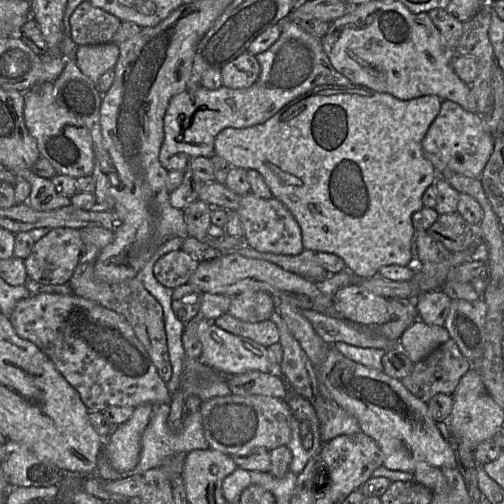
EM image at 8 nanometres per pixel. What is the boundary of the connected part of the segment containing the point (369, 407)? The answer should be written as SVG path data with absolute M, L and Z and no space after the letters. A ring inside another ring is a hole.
M330 346L325 360L316 371L318 379L326 387L331 400L353 415L358 421L360 431L376 441L383 455L384 467L389 470L410 473L420 463L438 468L457 468L455 451L449 440L450 429L447 422L437 423L433 419L427 403L407 390L401 380L347 359L334 346Z

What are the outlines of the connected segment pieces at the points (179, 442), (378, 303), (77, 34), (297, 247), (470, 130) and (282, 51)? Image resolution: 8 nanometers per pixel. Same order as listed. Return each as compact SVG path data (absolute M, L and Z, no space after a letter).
M170 403L157 404L154 407L153 415L146 426L141 439L141 455L138 465L130 472L119 473L114 470L109 462L100 457L96 473L103 480L118 480L131 475L143 475L147 470L160 467L171 455L176 453L189 453L195 449L208 449L209 444L204 436L202 417L200 410L190 413L185 419L179 432L173 432L168 426Z
M360 283L338 289L332 302L335 313L361 326L381 325L394 318L388 299L368 291Z
M82 2L72 13L70 34L78 45L96 45L112 42L122 21L116 16L91 4Z
M249 192L240 197L236 213L244 227L245 244L261 253L298 255L303 252L301 228L287 207L276 198L262 199Z
M443 100L437 117L422 140L424 155L433 164L439 175L442 172L453 172L478 180L493 148L494 137L492 133L484 129L481 117L465 110L451 100Z
M290 19L282 22L281 33L277 41L266 51L255 56L261 66L261 70L258 79L250 87L231 89L221 85L216 90L208 90L201 85L194 93L184 90L170 99L164 116L164 140L159 152L159 161L162 166L166 168L169 158L177 153L185 153L190 158L199 156L210 157L214 154L215 138L223 129L247 128L262 124L286 104L318 86L334 84L350 87L353 84L333 67L323 50L321 38L304 31L297 22Z

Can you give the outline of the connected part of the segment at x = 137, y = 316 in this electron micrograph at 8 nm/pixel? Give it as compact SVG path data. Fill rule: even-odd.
M86 227L79 230L83 240L83 250L79 263L68 283L73 293L79 297L96 302L125 317L132 326L137 338L149 353L152 362L157 368L158 374L167 383L172 375L172 366L169 359L161 304L136 277L116 284L98 281L94 275L95 264L101 250L113 241L114 233L102 227Z

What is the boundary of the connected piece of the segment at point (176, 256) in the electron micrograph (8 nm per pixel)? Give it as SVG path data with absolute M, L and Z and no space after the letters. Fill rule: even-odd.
M183 250L169 252L153 267L155 278L165 287L175 289L188 283L200 262Z

